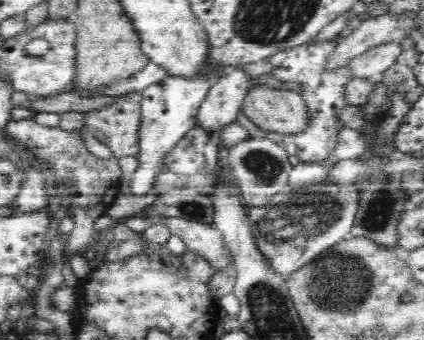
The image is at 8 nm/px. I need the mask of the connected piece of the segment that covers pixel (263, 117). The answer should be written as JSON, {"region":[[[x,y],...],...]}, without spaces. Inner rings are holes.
{"region":[[[253,85],[243,98],[241,111],[259,128],[266,132],[277,132],[281,135],[297,135],[303,132],[313,118],[315,113],[311,112],[307,101],[289,89],[275,89],[269,85]]]}

